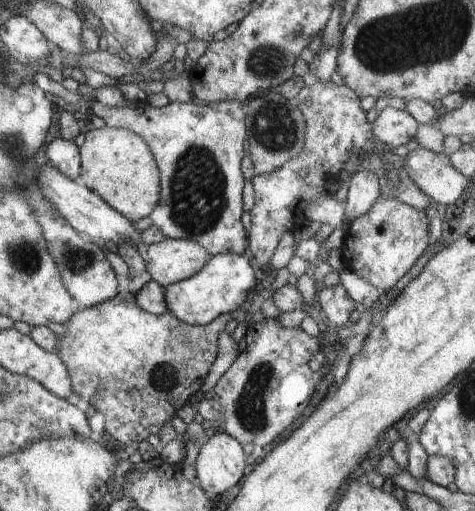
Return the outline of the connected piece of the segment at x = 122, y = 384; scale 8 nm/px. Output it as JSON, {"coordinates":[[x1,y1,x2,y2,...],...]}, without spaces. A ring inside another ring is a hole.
{"coordinates":[[119,292,111,301,76,310,66,323,67,335,59,336,59,356,70,370,77,399,87,400,104,415,104,436,124,447,135,441,147,440,149,435,159,436,163,425,175,417,177,409,181,409,195,391,200,391,203,379,217,357,219,333,231,319,231,315,226,314,209,325,185,325,168,311,155,315,144,310,133,292]]}

